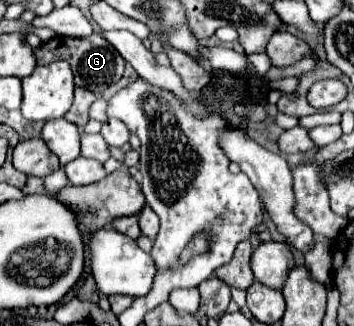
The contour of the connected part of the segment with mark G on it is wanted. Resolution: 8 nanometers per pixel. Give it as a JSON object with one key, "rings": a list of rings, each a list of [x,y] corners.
{"rings":[[[93,32],[89,38],[65,38],[65,36],[55,36],[49,42],[43,42],[39,48],[35,48],[35,56],[37,56],[37,64],[45,66],[53,60],[65,60],[71,64],[71,70],[75,74],[75,86],[87,88],[93,94],[101,96],[101,92],[117,82],[123,76],[125,70],[125,60],[121,58],[121,54],[97,32]]]}

